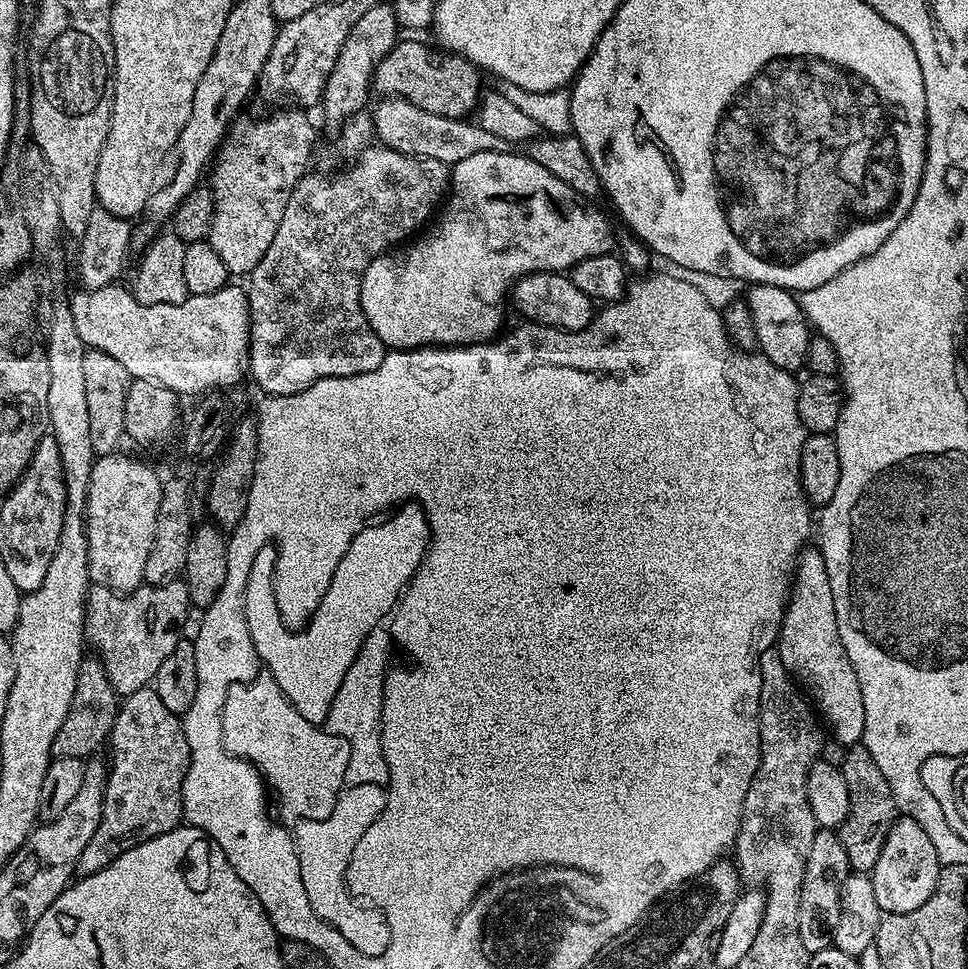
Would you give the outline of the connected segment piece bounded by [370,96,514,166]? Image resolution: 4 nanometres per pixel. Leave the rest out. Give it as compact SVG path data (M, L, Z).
M386 96L379 102L381 104L370 112L375 139L383 147L393 148L396 152L418 158L434 158L434 162L455 166L474 154L513 151L514 145L510 141L498 138L498 134L490 134L490 130L482 130L482 126L471 119L430 114L430 110L422 110L400 96Z

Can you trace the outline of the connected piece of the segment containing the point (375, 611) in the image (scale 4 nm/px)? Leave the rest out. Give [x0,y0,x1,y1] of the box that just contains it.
[244,502,432,726]

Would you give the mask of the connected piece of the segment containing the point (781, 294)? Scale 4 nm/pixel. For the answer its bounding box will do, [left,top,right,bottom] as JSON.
[746,284,810,374]

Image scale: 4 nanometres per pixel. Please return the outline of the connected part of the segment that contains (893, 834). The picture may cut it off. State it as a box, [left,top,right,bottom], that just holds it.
[870,815,941,914]

